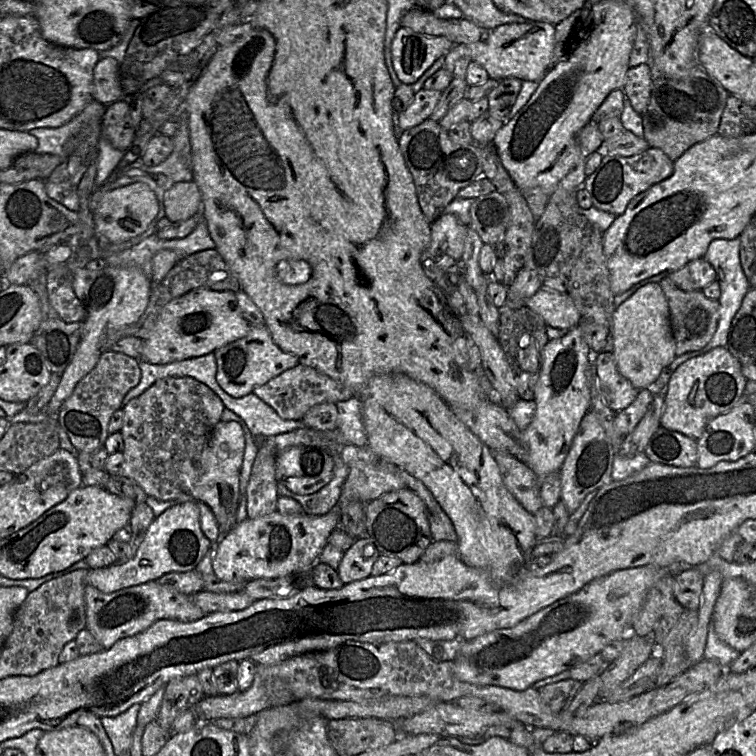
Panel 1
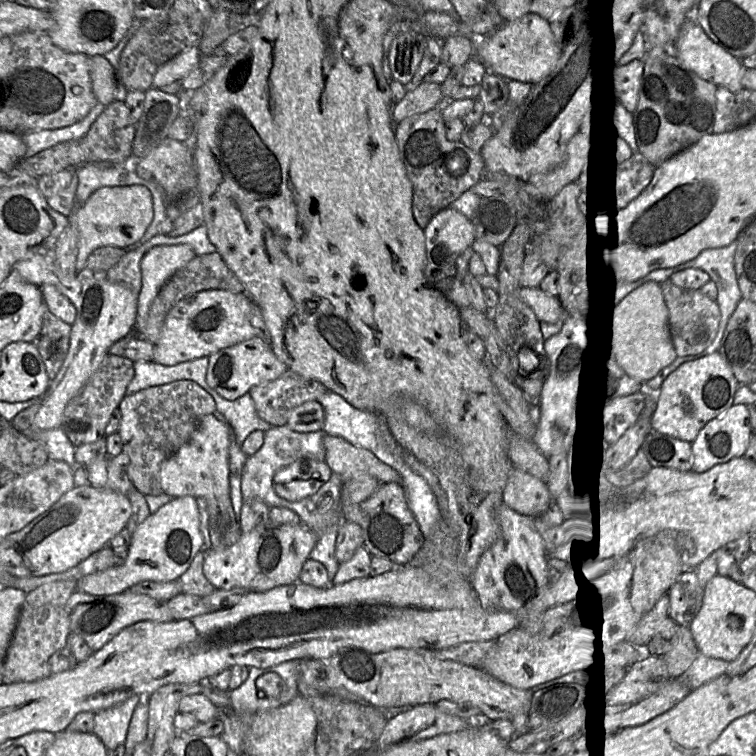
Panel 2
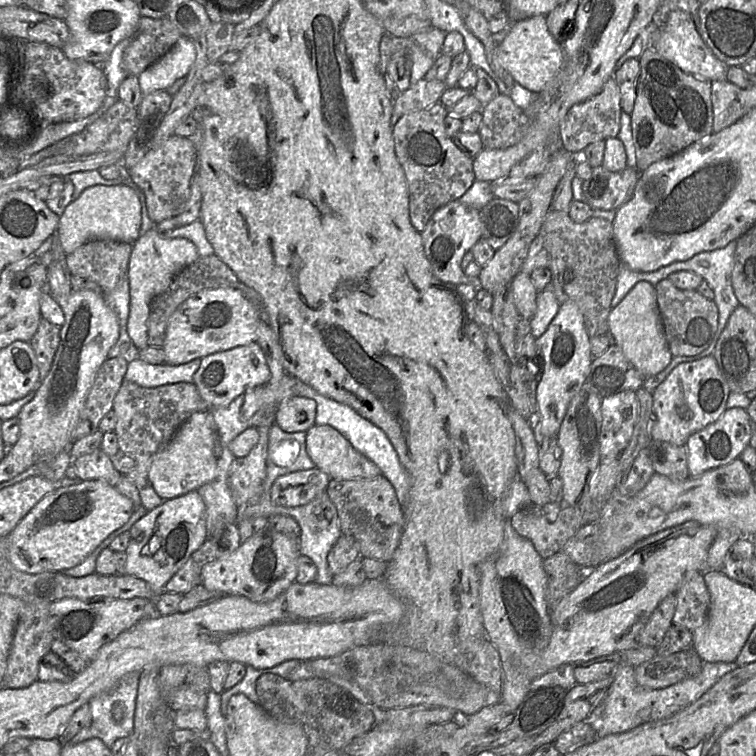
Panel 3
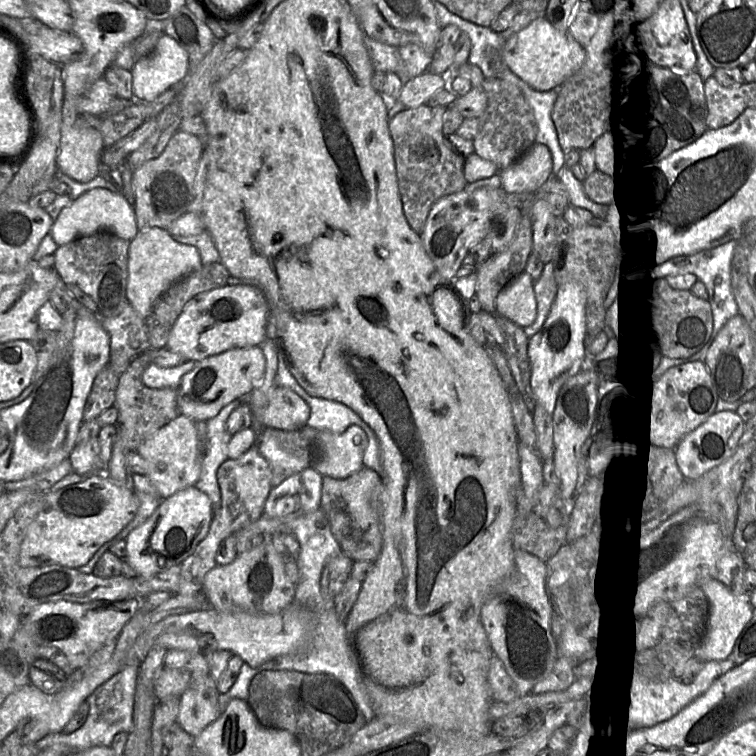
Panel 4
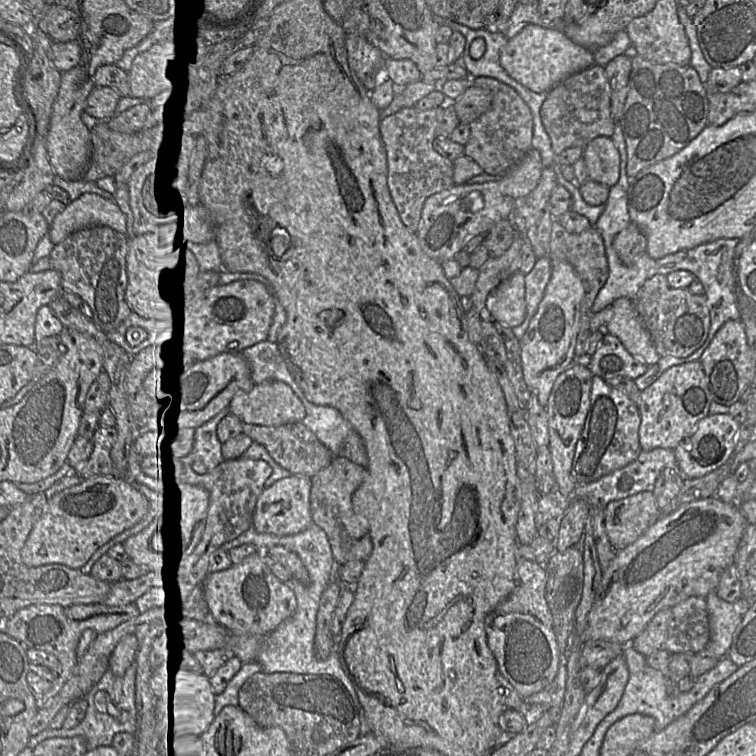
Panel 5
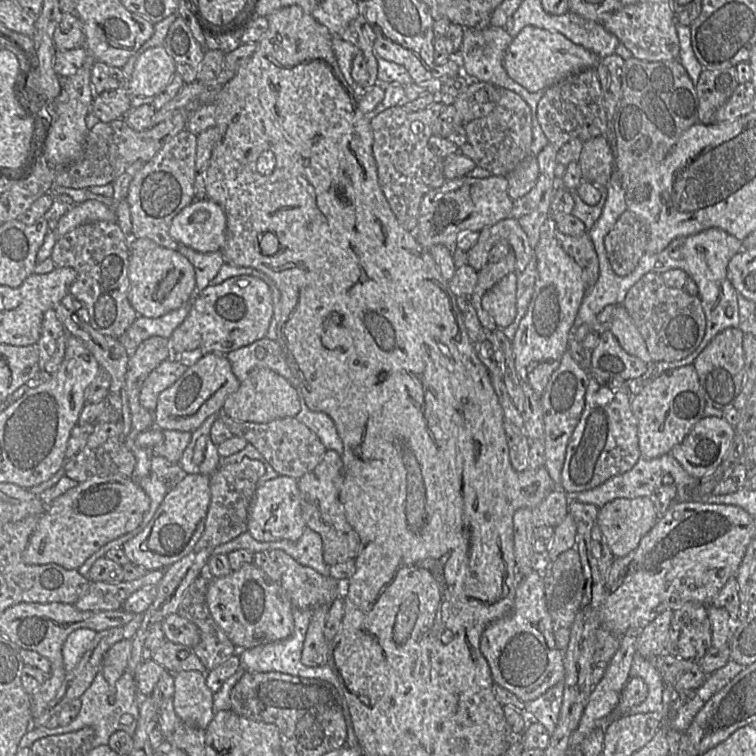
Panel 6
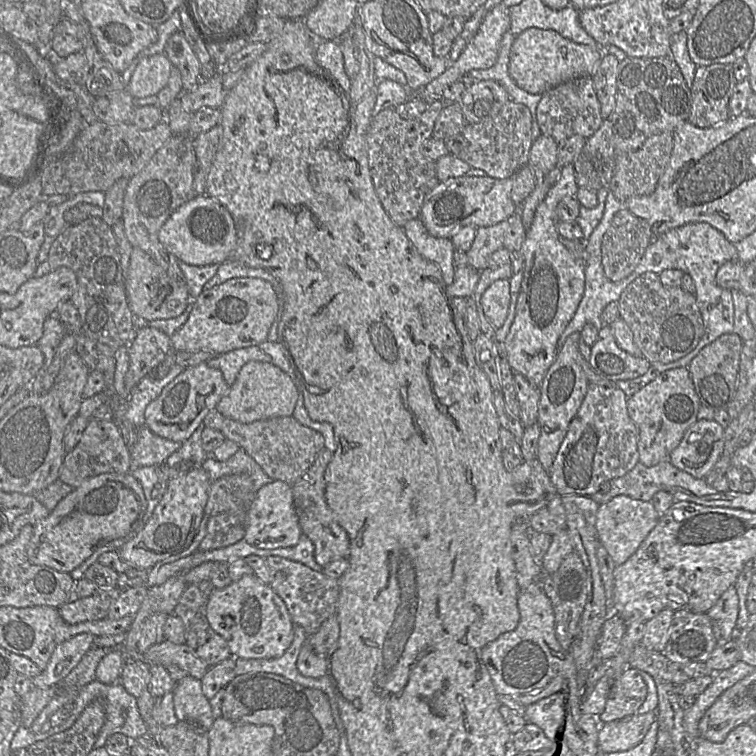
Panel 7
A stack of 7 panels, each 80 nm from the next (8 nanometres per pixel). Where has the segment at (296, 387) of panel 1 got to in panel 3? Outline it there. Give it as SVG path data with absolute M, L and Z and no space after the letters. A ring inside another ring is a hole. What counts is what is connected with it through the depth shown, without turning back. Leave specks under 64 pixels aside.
M284 372L277 383L266 383L244 393L244 402L240 416L249 426L254 428L267 427L275 424L276 412L280 404L297 396L296 383L301 382Z

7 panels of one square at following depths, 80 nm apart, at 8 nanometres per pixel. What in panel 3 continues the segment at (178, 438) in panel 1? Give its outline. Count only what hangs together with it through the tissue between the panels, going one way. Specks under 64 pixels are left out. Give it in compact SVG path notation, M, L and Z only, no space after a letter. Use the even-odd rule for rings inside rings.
M124 379L113 404L117 422L115 433L118 437L120 453L130 455L135 460L134 468L127 474L129 480L140 490L149 485L149 471L154 455L175 436L180 427L196 412L210 411L208 404L201 398L194 383L174 383L155 388L144 388Z

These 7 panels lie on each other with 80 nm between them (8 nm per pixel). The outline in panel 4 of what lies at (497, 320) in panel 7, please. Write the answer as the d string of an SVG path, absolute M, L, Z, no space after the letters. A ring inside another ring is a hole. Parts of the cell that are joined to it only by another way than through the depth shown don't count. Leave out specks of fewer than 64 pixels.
M525 272L514 276L496 297L495 315L505 317L521 327L530 325L536 316L533 283Z

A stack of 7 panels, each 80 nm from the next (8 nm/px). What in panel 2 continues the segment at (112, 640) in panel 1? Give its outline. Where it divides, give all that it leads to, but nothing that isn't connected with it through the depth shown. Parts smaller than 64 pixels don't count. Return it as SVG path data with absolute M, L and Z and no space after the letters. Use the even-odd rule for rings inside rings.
M76 590L68 600L68 607L70 609L70 633L81 636L94 652L101 649L121 630L137 622L176 620L167 606L167 601L158 601L147 595L134 594L129 591L93 596Z

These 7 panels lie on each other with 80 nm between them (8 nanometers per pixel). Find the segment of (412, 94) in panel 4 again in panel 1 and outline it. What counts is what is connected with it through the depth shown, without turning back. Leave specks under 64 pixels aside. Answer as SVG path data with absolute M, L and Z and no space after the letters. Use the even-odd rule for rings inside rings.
M425 88L416 92L410 106L396 116L398 131L408 130L428 119L438 104L441 93Z

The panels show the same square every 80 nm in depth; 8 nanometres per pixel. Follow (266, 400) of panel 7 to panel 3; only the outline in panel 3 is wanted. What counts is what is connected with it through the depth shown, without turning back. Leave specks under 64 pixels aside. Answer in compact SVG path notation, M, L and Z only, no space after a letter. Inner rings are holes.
M293 396L277 409L275 425L286 432L306 432L315 424L316 402L310 398Z

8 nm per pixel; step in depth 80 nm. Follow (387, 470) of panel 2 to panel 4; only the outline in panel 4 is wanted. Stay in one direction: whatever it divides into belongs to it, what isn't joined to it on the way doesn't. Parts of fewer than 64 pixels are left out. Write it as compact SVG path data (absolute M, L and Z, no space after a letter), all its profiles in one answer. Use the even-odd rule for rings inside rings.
M305 426L301 436L311 446L312 465L322 475L343 479L361 470L367 437L359 426L350 426L341 434Z

